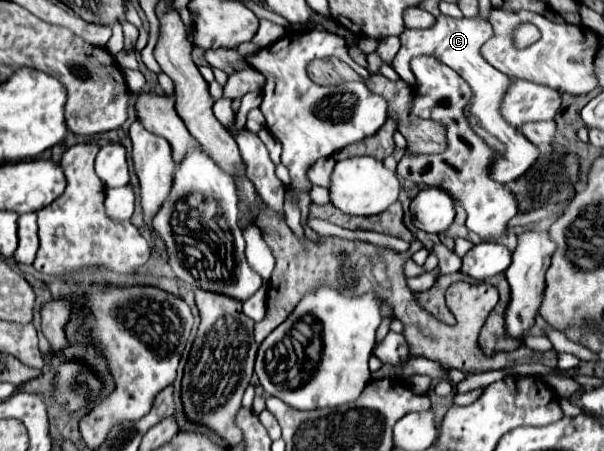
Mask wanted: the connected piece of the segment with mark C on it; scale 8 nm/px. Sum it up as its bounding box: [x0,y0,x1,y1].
[392,16,538,184]

